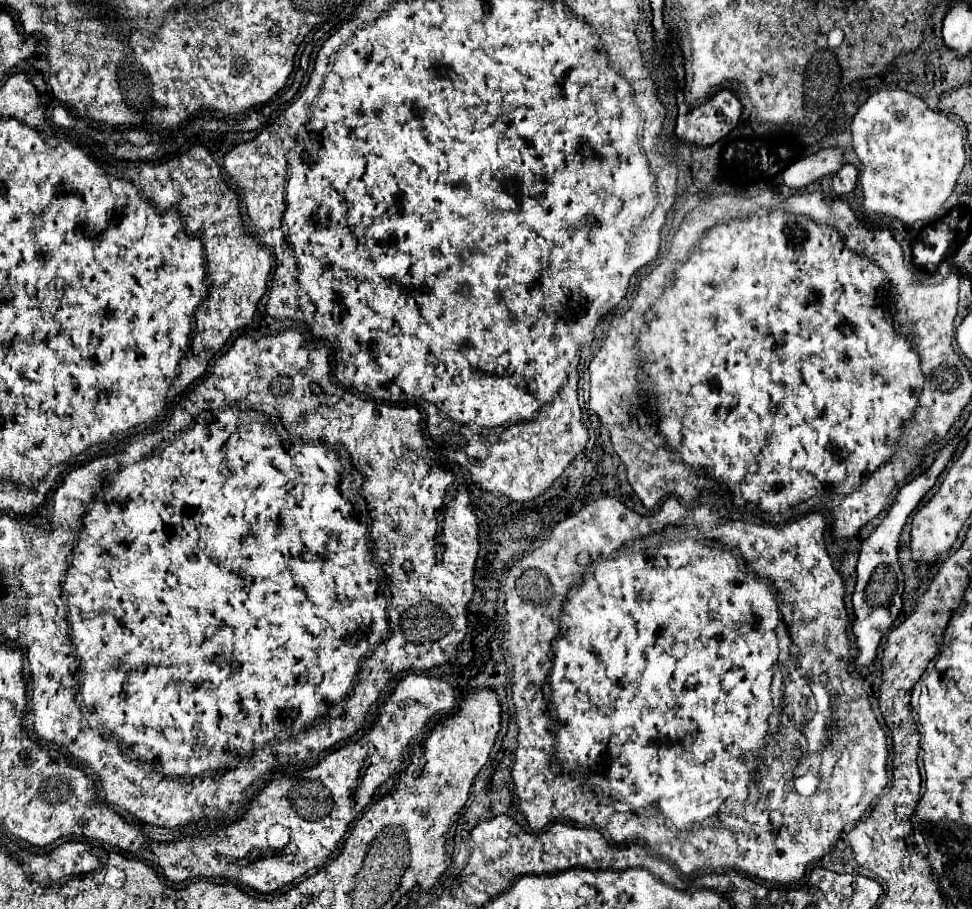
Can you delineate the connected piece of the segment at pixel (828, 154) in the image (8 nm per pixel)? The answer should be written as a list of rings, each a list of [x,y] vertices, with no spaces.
[[[830,147],[822,149],[814,155],[808,155],[796,163],[792,163],[784,173],[784,183],[790,189],[804,189],[806,185],[826,177],[826,175],[836,175],[836,171],[844,165],[842,161],[842,149]]]

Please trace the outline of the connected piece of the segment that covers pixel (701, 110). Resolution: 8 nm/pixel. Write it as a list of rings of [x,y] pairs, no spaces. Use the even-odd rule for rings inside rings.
[[[722,89],[706,103],[681,113],[684,115],[676,119],[676,135],[688,143],[712,145],[738,125],[742,105],[732,91]]]

